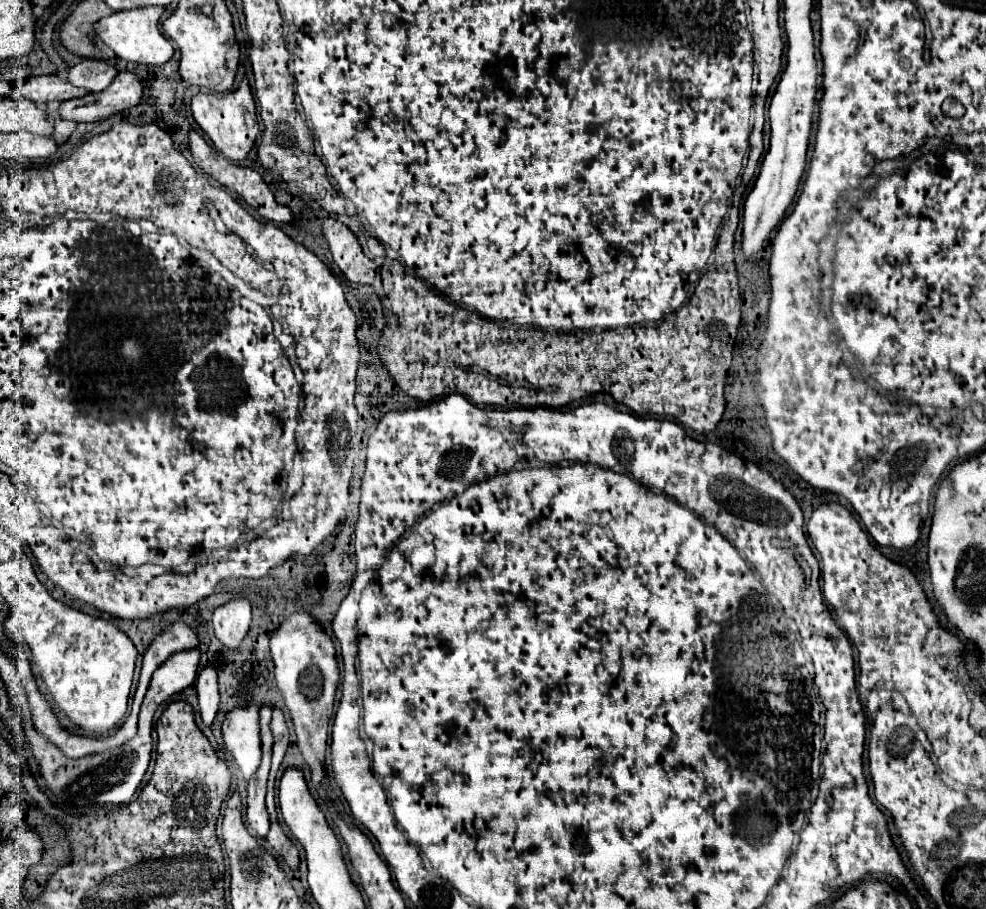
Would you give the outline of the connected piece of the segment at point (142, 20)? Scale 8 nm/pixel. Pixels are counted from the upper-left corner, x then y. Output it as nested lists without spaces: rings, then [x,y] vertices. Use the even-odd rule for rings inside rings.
[[[145,6],[137,10],[123,10],[115,12],[107,18],[101,18],[95,24],[95,32],[99,38],[115,50],[115,54],[127,62],[139,62],[139,64],[151,64],[151,66],[161,66],[171,60],[175,54],[173,44],[161,34],[159,30],[159,18],[163,16],[165,6]]]

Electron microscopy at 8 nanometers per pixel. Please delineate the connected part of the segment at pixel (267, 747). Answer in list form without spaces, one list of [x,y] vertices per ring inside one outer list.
[[[263,706],[261,708],[261,742],[263,742],[263,758],[255,774],[249,778],[249,788],[247,788],[247,822],[251,830],[259,836],[265,838],[269,832],[269,814],[265,808],[265,788],[267,788],[267,774],[269,774],[269,764],[271,764],[271,748],[273,748],[273,734],[271,734],[271,708]]]

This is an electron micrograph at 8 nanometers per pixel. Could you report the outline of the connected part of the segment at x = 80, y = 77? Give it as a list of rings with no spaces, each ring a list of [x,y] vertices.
[[[85,58],[69,70],[69,82],[73,86],[87,88],[89,92],[101,92],[117,76],[117,68],[105,60]]]

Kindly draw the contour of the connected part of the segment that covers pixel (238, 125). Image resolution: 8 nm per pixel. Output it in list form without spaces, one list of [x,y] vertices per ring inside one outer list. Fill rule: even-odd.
[[[244,78],[241,86],[231,94],[197,94],[191,100],[191,110],[195,122],[223,156],[227,156],[229,160],[245,160],[249,156],[259,136],[259,124],[255,98],[247,78]]]

